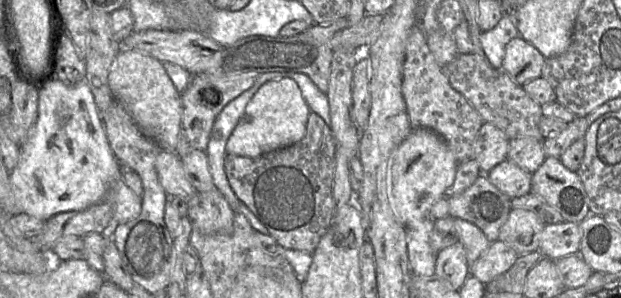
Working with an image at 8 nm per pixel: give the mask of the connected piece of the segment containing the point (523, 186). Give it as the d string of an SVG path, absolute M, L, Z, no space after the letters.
M509 159L486 174L488 180L509 198L521 197L531 192L532 174L524 171Z

